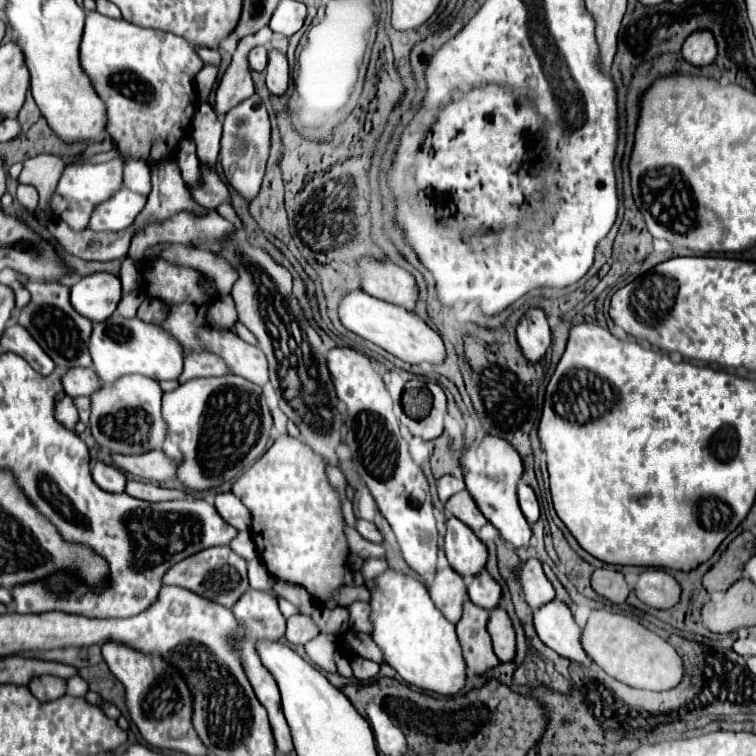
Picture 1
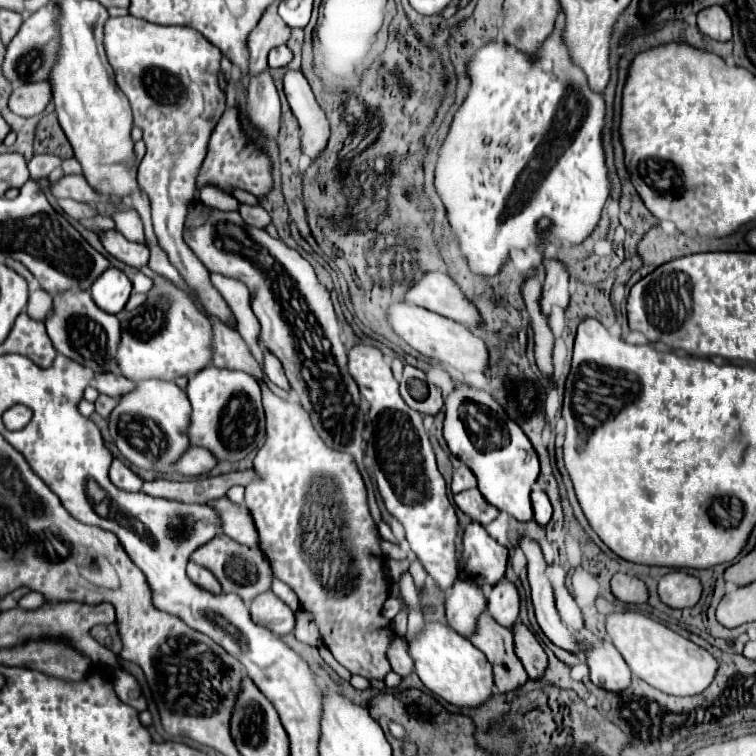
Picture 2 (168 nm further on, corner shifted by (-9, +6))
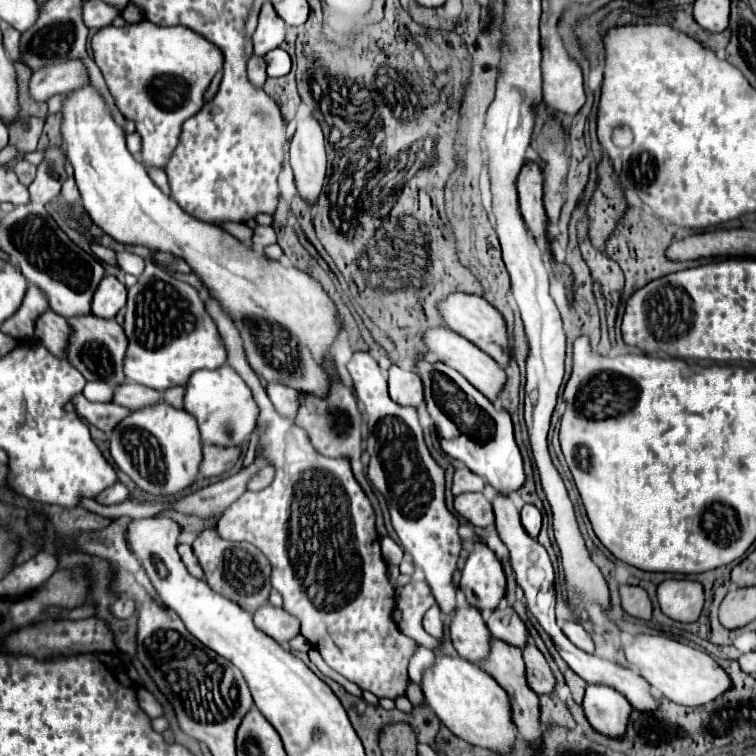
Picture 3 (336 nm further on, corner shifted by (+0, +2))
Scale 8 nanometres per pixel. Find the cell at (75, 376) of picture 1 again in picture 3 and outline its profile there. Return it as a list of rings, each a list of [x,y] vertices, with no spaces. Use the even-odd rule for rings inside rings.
[[[123,383],[123,385],[115,387],[113,403],[119,403],[127,409],[143,409],[145,405],[157,405],[157,401],[163,401],[163,395],[159,391],[153,391],[143,385]]]

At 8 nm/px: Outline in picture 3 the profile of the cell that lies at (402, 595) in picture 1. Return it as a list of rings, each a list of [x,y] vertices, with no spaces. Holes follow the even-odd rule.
[[[437,655],[435,665],[423,675],[423,693],[427,705],[435,711],[439,721],[459,739],[469,745],[489,749],[493,753],[505,753],[517,739],[517,727],[511,719],[509,695],[501,685],[485,673],[481,667],[461,659]]]

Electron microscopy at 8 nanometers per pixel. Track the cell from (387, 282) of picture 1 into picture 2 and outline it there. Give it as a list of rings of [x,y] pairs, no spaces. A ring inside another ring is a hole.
[[[426,273],[404,295],[404,301],[454,319],[466,327],[478,325],[478,311],[464,299],[460,287],[444,273]]]

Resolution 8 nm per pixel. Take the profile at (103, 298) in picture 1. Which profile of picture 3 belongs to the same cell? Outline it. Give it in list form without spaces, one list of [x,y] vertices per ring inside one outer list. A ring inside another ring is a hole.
[[[105,275],[93,295],[93,313],[97,317],[111,319],[117,315],[121,307],[125,307],[125,301],[127,301],[125,285],[117,277]]]

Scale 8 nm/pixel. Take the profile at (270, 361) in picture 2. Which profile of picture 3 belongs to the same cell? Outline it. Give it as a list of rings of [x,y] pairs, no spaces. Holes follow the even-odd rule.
[[[269,383],[267,385],[267,395],[271,403],[275,405],[277,413],[283,413],[283,417],[293,419],[297,415],[297,393],[295,389],[289,389],[279,383]]]

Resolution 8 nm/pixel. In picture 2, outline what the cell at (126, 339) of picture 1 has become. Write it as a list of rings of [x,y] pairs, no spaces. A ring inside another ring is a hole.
[[[146,269],[144,273],[156,279],[152,289],[160,291],[152,291],[144,305],[140,305],[134,311],[124,311],[120,315],[122,341],[116,353],[120,373],[134,383],[142,379],[174,381],[176,377],[198,373],[210,363],[212,331],[208,319],[202,313],[198,313],[194,301],[186,297],[182,289],[174,287],[162,277],[156,277],[156,273],[152,273],[150,269]]]

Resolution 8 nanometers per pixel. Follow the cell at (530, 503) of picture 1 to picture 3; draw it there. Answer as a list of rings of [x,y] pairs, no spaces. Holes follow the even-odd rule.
[[[525,505],[521,509],[521,523],[523,523],[525,531],[531,537],[537,537],[539,529],[541,529],[541,513],[539,513],[539,509],[535,505]]]

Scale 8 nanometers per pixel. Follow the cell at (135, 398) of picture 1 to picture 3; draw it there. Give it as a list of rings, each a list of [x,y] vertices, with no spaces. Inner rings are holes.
[[[157,403],[133,411],[111,433],[111,457],[115,465],[129,475],[139,489],[159,499],[177,495],[191,487],[199,475],[203,443],[197,429],[197,419],[185,409],[175,409],[167,403]]]

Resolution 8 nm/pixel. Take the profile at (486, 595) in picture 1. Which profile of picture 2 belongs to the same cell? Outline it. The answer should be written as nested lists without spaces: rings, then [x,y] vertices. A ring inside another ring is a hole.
[[[506,577],[498,581],[498,585],[490,587],[488,593],[488,613],[504,627],[512,627],[518,619],[520,611],[520,595],[514,583],[510,583]]]

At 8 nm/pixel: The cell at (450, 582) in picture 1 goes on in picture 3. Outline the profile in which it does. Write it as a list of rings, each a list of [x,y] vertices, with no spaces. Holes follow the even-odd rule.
[[[457,607],[449,631],[457,653],[469,663],[477,665],[489,655],[489,641],[493,637],[475,607]]]

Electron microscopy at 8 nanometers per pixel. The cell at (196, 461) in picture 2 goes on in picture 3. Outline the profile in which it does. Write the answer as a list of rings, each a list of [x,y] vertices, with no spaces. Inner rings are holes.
[[[205,445],[203,447],[203,463],[201,463],[201,475],[203,477],[217,477],[233,467],[239,465],[243,455],[241,445],[233,449],[221,449],[219,445]]]

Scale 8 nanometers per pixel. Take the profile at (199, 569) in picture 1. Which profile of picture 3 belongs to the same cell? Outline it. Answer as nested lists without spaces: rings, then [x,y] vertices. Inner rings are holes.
[[[205,529],[193,541],[193,551],[203,567],[205,581],[223,597],[229,597],[233,603],[239,603],[249,613],[255,613],[257,607],[263,607],[269,601],[271,565],[255,545],[249,545],[245,541],[225,541],[217,535],[215,529]]]

